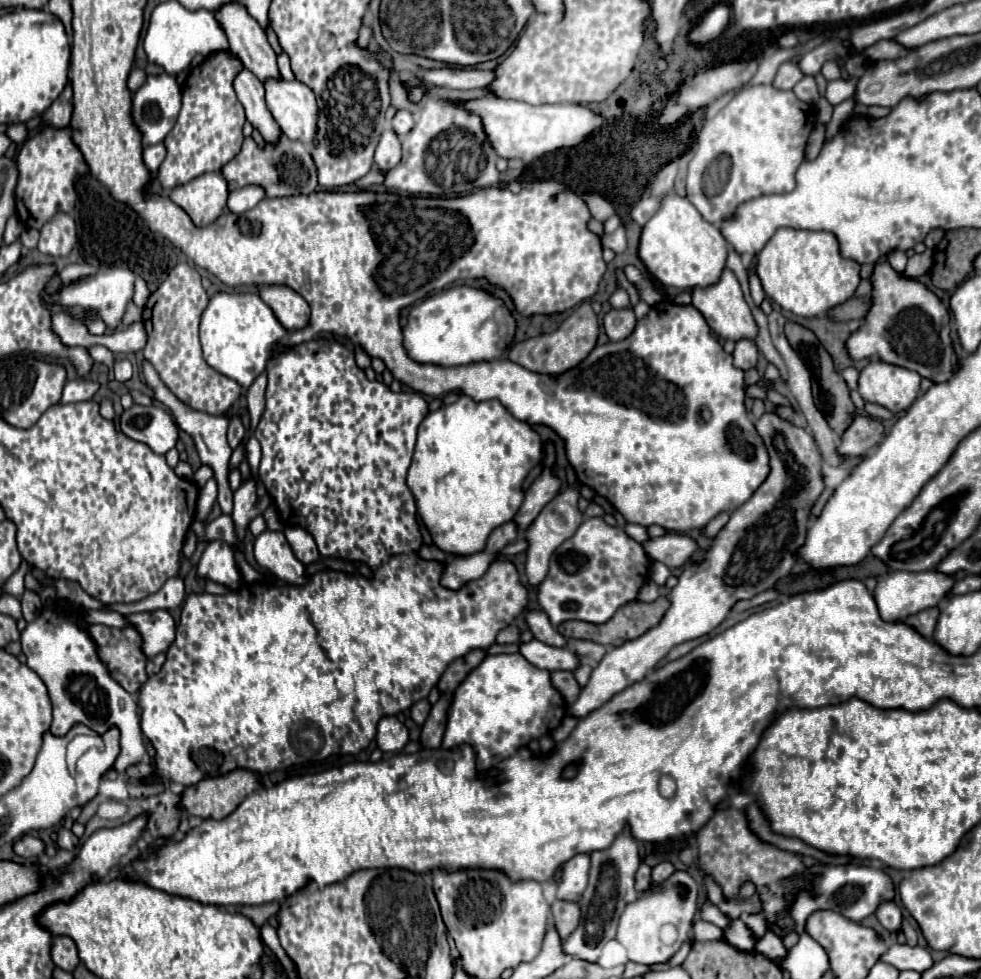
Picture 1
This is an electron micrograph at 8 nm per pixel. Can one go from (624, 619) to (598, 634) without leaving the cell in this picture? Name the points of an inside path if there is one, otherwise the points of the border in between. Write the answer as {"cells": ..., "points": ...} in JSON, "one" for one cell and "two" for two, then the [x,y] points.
{"cells":"one","points":[[612,630]]}

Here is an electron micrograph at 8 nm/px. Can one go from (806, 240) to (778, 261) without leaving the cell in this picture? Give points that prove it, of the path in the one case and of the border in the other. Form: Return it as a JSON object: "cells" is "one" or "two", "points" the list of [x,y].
{"cells":"one","points":[[789,248]]}

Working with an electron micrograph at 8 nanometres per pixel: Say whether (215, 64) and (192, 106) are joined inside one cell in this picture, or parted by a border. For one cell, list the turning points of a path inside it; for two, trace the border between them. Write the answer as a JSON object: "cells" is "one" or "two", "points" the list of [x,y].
{"cells":"one","points":[[187,105]]}

